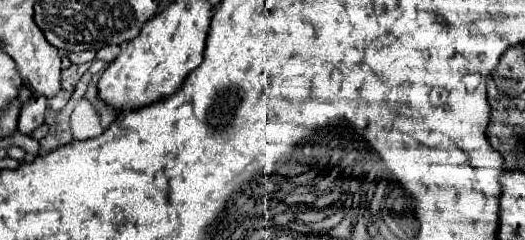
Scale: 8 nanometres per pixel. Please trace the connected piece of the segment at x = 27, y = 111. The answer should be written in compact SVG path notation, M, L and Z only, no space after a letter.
M31 96L23 106L19 114L19 132L31 134L35 128L43 124L47 110L47 98L45 96Z

